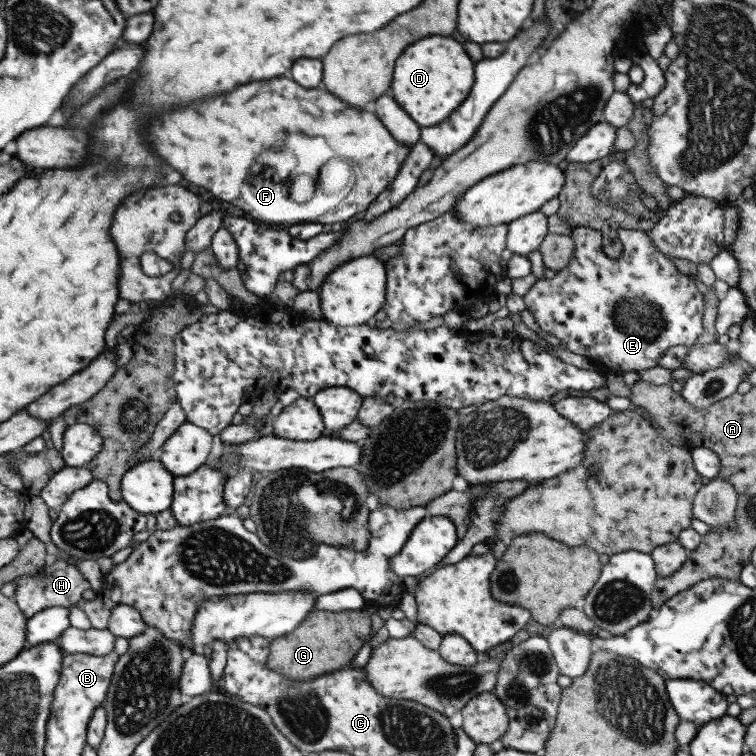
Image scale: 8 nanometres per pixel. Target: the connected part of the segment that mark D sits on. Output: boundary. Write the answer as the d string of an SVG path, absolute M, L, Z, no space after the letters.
M428 36L408 46L396 60L392 94L414 122L422 127L432 127L453 114L462 100L466 100L472 84L474 62L470 60L462 44L446 36Z

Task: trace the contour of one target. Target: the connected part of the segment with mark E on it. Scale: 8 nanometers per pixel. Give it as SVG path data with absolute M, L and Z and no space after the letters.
M574 227L570 231L574 239L574 254L570 262L552 279L537 280L523 296L526 309L532 312L536 324L544 334L548 333L566 345L566 349L592 360L600 360L606 366L625 372L640 372L659 366L660 359L672 346L692 348L703 334L703 295L694 284L695 278L687 276L666 258L651 242L647 231L619 228L622 256L612 259L602 251L602 232L590 227Z

